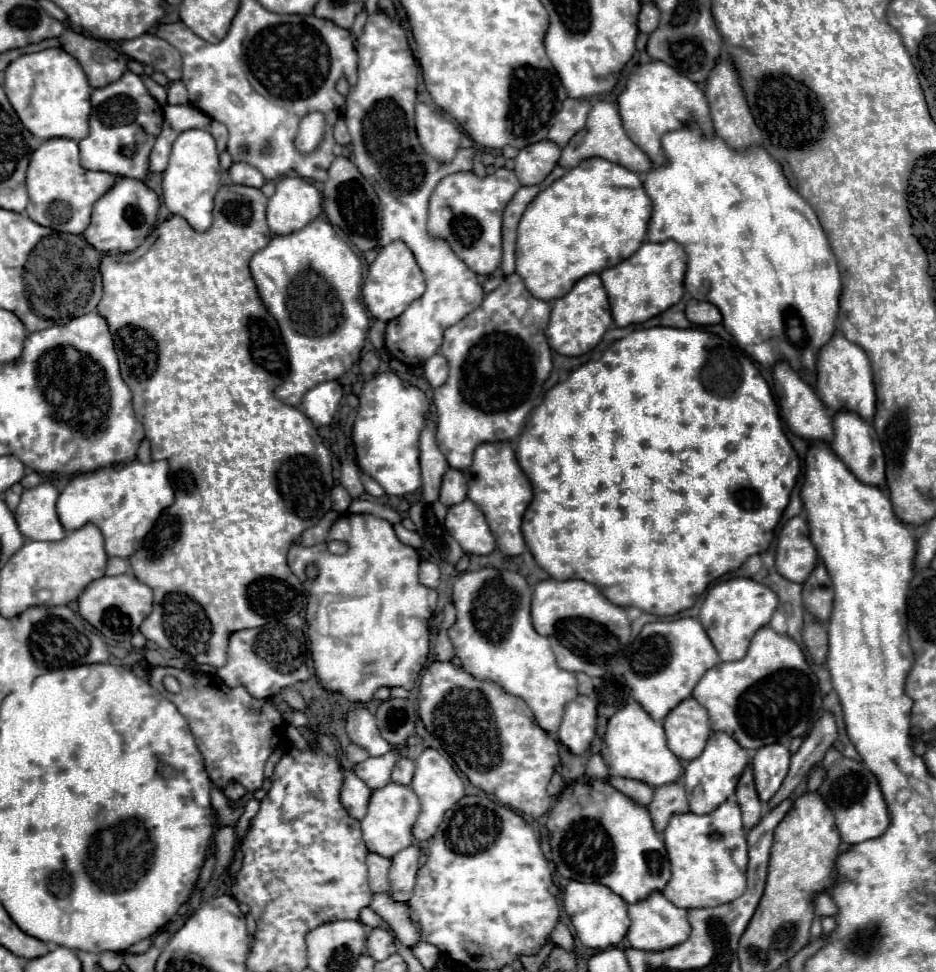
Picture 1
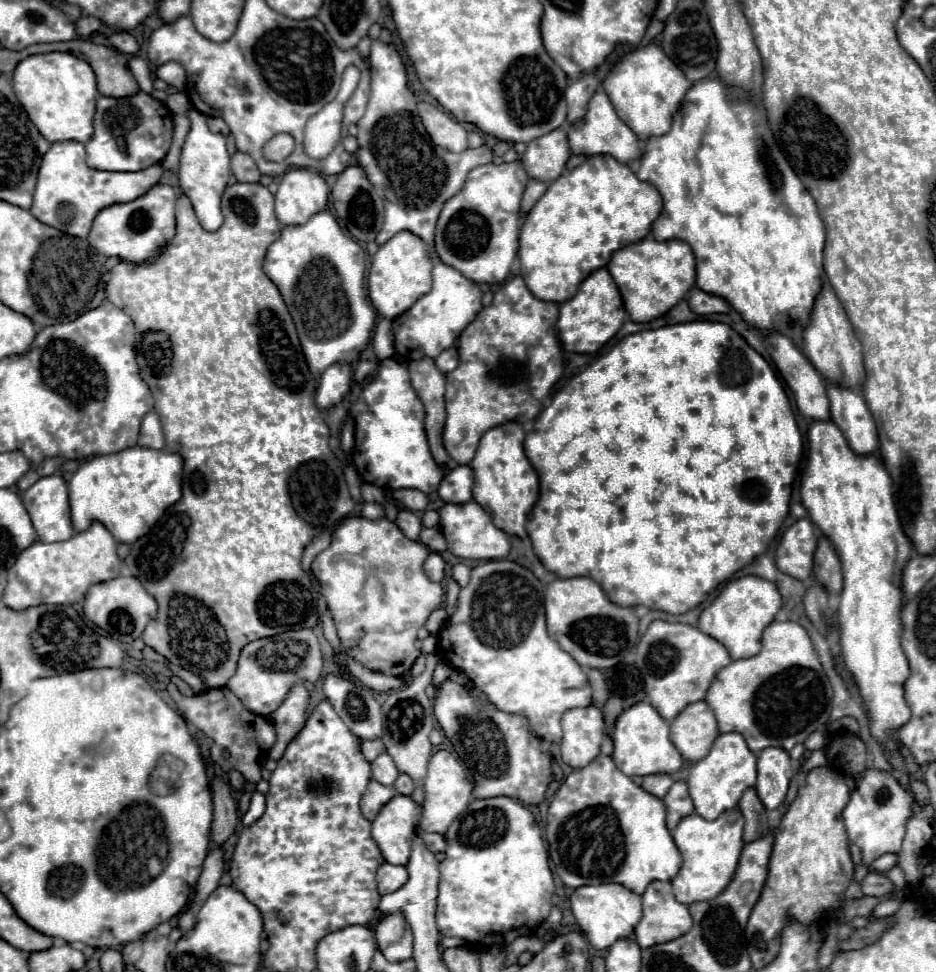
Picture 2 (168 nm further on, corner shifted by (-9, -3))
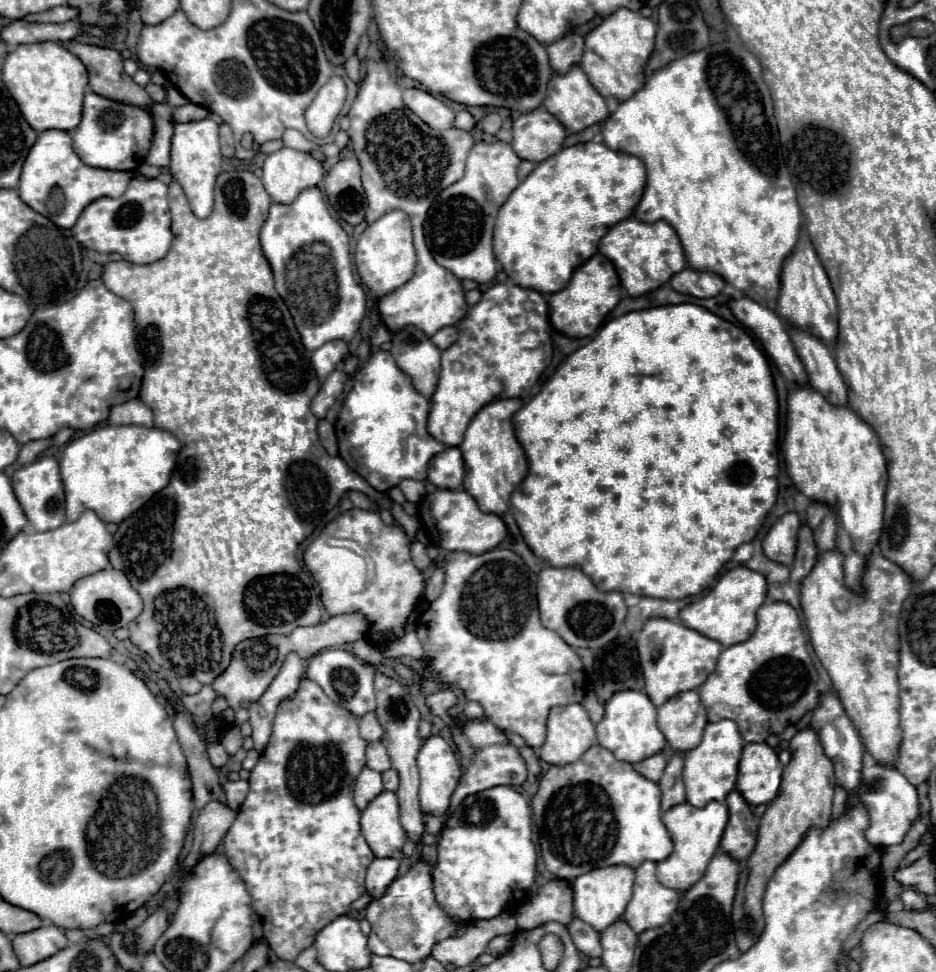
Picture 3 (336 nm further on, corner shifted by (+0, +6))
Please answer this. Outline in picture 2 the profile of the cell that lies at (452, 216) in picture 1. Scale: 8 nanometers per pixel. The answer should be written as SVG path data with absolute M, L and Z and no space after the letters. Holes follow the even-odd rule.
M522 163L480 165L468 173L464 189L444 203L436 225L438 257L462 271L476 283L502 283L510 275L510 265L518 251L520 199L526 189L528 175Z

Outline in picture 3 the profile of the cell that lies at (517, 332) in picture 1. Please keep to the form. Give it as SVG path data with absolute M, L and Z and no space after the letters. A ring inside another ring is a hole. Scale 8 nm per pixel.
M513 282L495 284L493 288L489 288L481 296L481 300L467 312L467 316L459 322L459 332L461 332L459 340L441 354L439 382L431 396L431 412L427 418L429 434L447 446L459 446L463 442L463 432L471 416L475 416L475 412L479 412L483 404L489 404L499 396L501 398L529 396L531 388L537 384L539 376L549 366L553 352L547 302L541 298L537 290L519 288Z

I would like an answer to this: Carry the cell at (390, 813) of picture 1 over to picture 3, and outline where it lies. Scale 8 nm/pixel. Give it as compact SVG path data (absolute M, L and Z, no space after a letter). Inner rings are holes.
M381 792L361 812L361 834L375 858L403 858L403 828L399 822L399 804L393 792Z

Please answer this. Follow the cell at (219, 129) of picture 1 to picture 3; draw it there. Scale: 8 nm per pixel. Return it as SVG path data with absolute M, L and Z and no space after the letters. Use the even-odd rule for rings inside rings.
M189 102L185 106L173 108L173 118L175 118L175 122L195 122L195 120L207 118L207 110L203 106Z

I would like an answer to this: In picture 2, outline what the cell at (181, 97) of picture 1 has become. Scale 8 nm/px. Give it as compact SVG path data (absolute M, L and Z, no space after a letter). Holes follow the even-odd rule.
M184 91L170 93L168 99L166 99L166 105L174 115L188 115L188 111L192 109L192 103L190 103L190 99Z

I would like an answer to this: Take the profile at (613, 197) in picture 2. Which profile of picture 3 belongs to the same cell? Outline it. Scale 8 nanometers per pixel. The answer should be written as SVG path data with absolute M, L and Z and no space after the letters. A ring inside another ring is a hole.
M585 142L561 148L555 156L539 162L535 170L509 194L507 202L501 206L493 236L495 258L513 284L537 292L559 292L567 286L571 274L585 260L597 254L597 244L607 234L607 230L619 220L633 216L643 188L645 166L637 156L615 152L603 142Z

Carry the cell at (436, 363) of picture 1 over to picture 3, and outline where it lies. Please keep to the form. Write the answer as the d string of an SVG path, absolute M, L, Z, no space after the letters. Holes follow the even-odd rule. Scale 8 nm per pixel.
M447 326L447 328L441 328L439 332L435 332L435 336L431 338L433 344L439 348L439 350L445 350L449 348L455 340L457 340L457 326Z

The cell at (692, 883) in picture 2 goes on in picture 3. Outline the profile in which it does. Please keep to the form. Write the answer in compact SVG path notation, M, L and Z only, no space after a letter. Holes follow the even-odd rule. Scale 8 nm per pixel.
M683 802L663 814L663 824L671 834L675 850L669 858L657 864L657 880L667 888L687 890L703 876L711 856L719 850L719 840L723 836L723 828L727 826L727 804L709 802L705 808L695 808Z

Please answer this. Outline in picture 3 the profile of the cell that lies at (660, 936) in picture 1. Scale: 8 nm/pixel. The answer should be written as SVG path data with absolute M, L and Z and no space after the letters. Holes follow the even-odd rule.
M643 862L635 870L633 898L625 908L623 920L627 920L627 924L631 924L637 934L663 926L679 904L679 894L659 884L655 870L655 862Z

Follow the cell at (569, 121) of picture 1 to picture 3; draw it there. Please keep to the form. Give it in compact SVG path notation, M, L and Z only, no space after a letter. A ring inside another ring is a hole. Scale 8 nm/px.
M575 30L567 32L563 38L547 46L551 68L557 74L565 74L573 64L579 64L583 56L583 36Z

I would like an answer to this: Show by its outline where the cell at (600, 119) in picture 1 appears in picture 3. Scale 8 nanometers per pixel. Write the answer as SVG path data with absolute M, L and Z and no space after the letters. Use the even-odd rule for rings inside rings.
M573 64L567 74L553 74L551 76L551 80L547 84L547 96L543 100L543 106L571 134L579 132L579 130L583 130L583 128L587 128L591 124L603 122L609 116L609 110L607 110L607 104L605 104L603 96L599 96L599 92L595 92L595 88L591 86L591 82L587 80L587 74L577 64Z

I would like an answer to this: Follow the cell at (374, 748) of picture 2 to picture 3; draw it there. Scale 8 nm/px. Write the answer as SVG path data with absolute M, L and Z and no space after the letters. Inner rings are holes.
M367 712L367 716L363 716L359 720L359 730L361 730L363 740L367 740L367 742L381 740L381 736L383 736L383 728L381 728L375 712Z

